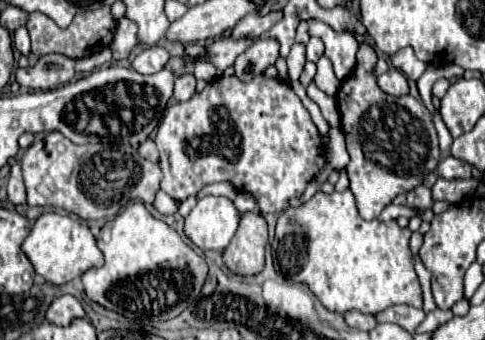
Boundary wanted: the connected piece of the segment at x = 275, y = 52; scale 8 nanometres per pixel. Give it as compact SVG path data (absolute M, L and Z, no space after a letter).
M259 37L245 53L241 53L235 61L235 77L241 81L251 81L247 77L261 75L269 65L273 65L279 57L279 43L271 37Z

